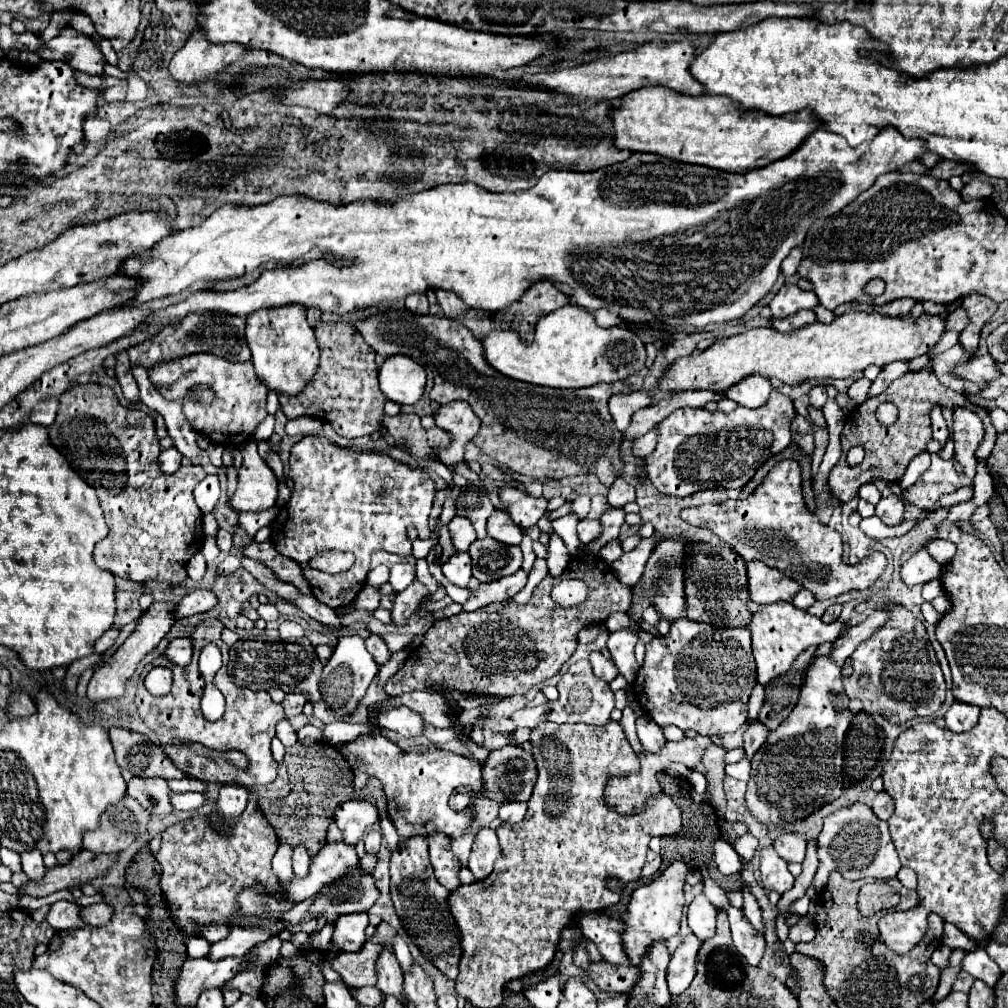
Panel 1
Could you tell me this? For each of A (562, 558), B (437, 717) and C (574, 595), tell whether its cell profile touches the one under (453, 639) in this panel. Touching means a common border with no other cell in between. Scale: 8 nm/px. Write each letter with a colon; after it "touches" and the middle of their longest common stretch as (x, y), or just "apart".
A: touches (562, 570)
B: touches (408, 692)
C: touches (575, 605)

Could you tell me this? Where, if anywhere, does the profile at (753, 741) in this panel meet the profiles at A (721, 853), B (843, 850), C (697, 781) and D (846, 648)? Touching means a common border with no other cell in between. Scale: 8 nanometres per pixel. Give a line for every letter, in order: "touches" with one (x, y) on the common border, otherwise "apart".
A: apart
B: apart
C: apart
D: touches (762, 744)

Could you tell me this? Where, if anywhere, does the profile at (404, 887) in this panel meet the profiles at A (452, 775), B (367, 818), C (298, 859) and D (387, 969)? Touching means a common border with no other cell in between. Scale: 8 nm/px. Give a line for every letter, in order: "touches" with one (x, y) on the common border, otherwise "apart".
A: touches (413, 837)
B: apart
C: apart
D: apart

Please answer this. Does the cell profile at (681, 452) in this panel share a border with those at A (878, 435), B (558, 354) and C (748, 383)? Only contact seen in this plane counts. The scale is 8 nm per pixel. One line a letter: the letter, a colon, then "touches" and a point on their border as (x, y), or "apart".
A: apart
B: apart
C: touches (757, 407)

